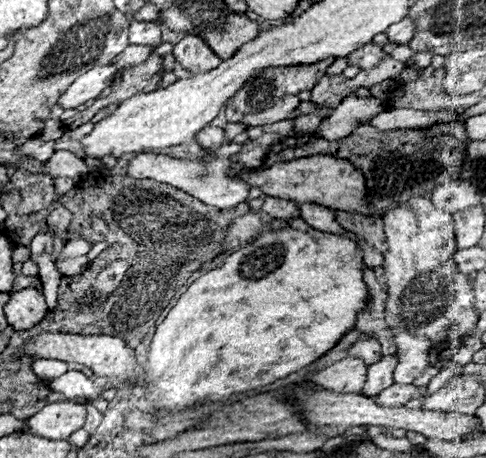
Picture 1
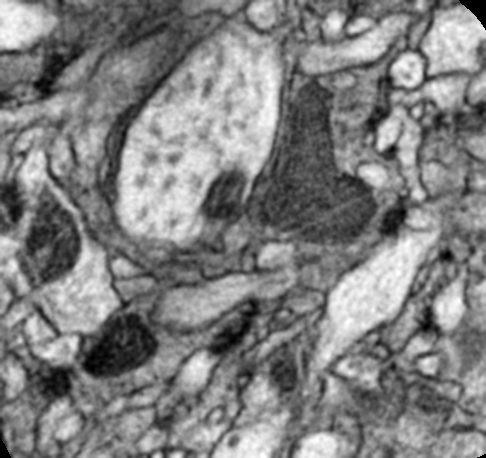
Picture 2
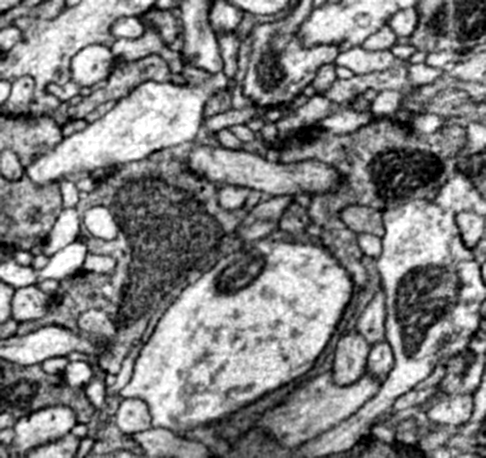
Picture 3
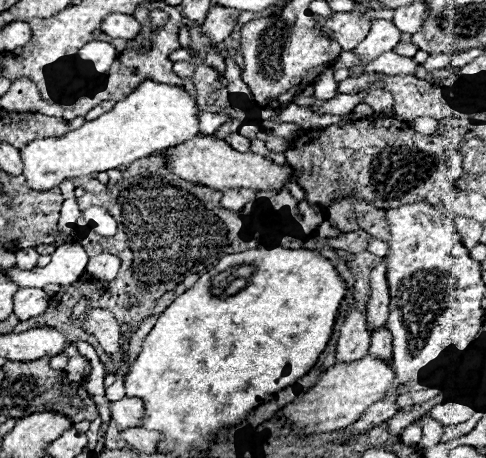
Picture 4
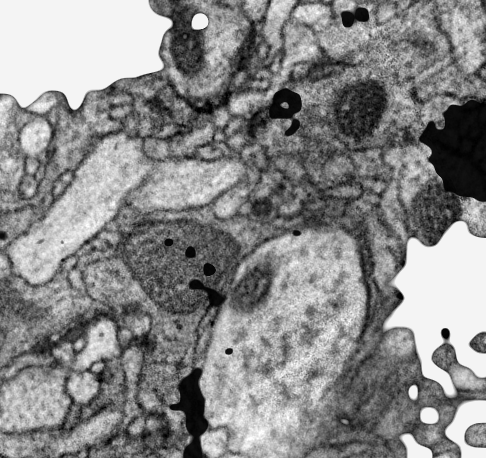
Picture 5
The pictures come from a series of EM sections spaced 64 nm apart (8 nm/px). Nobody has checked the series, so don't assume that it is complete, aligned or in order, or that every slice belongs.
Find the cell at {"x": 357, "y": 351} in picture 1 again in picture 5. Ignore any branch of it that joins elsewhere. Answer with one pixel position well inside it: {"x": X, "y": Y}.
{"x": 391, "y": 208}

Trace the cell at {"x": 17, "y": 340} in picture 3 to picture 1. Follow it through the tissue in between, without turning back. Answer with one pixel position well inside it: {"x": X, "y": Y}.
{"x": 107, "y": 356}

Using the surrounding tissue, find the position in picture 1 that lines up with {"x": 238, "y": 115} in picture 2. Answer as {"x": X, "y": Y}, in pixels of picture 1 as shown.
{"x": 204, "y": 330}

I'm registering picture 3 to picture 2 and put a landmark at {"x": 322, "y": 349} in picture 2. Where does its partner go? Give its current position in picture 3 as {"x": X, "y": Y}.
{"x": 221, "y": 87}

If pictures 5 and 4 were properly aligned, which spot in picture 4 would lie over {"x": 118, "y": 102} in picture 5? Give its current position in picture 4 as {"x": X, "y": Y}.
{"x": 187, "y": 60}

